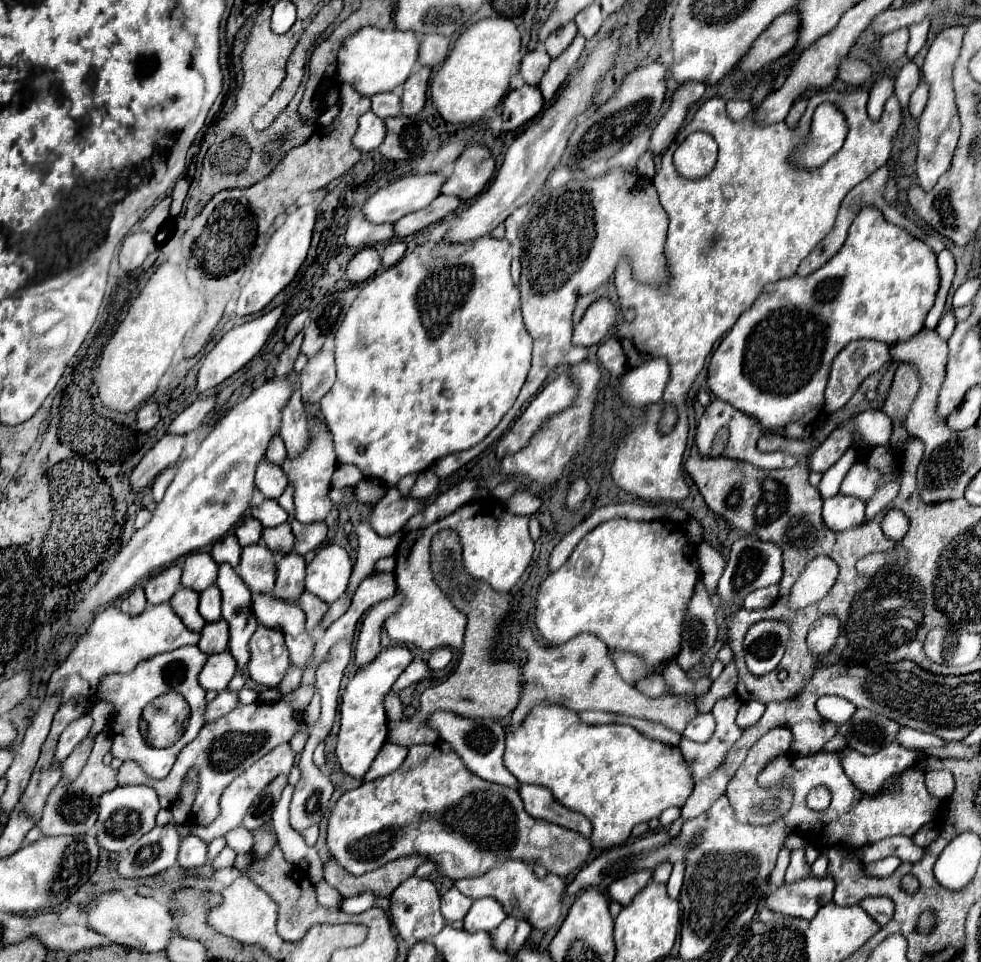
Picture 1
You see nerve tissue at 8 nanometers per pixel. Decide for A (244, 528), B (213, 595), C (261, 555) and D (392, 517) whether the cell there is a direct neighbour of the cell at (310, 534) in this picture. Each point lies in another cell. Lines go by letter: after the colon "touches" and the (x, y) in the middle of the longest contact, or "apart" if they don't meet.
A: apart
B: apart
C: apart
D: apart

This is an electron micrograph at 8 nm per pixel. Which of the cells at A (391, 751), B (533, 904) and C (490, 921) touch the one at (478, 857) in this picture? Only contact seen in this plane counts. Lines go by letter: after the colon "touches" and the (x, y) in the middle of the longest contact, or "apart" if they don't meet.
A: touches (387, 773)
B: touches (494, 866)
C: apart

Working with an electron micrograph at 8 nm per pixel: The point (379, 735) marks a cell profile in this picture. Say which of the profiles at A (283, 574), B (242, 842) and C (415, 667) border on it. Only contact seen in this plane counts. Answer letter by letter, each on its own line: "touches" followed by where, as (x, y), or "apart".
A: apart
B: apart
C: touches (402, 672)

